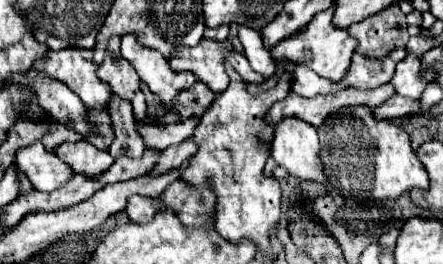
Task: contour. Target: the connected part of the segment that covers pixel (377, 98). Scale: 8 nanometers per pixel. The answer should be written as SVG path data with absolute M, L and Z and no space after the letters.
M385 83L385 85L379 85L375 89L363 89L361 91L361 105L369 105L369 107L377 107L381 105L383 101L387 101L389 97L395 95L395 89L391 83Z

